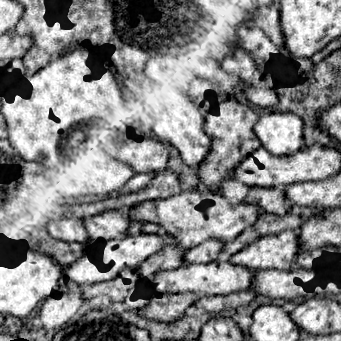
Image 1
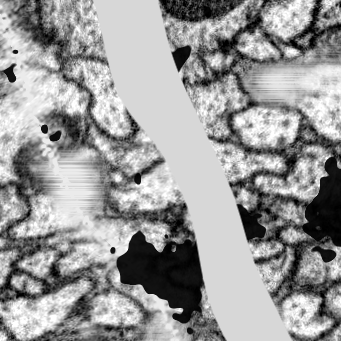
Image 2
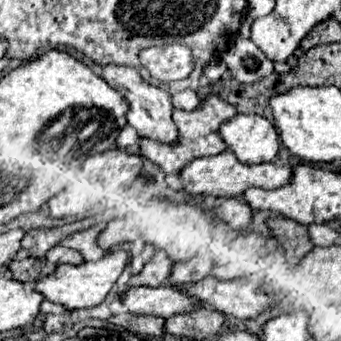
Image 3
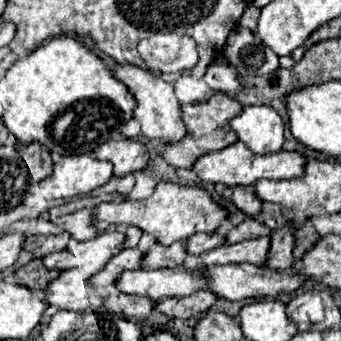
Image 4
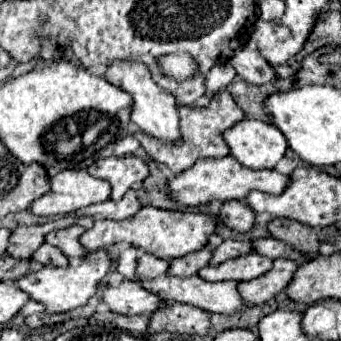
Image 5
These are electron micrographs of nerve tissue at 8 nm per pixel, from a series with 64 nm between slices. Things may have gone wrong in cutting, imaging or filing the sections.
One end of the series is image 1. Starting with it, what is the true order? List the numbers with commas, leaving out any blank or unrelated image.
1, 4, 3, 5, 2

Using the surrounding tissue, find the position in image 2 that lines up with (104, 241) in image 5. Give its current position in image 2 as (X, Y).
(91, 259)

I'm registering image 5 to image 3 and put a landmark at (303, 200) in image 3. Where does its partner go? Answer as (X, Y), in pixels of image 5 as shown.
(313, 204)

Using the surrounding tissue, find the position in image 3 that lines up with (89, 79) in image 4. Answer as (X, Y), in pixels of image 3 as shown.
(85, 87)

